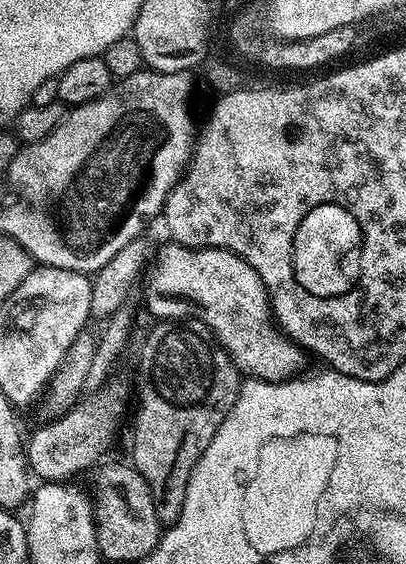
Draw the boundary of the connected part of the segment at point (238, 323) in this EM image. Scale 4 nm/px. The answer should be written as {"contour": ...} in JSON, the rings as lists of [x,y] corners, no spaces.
{"contour":[[[166,243],[158,253],[158,262],[146,281],[146,309],[154,319],[176,321],[193,319],[203,321],[215,341],[222,346],[239,374],[256,381],[288,381],[303,372],[306,365],[307,350],[287,337],[278,328],[274,320],[274,311],[270,308],[270,296],[266,294],[260,275],[247,261],[240,259],[227,249],[189,249],[187,245]]]}

